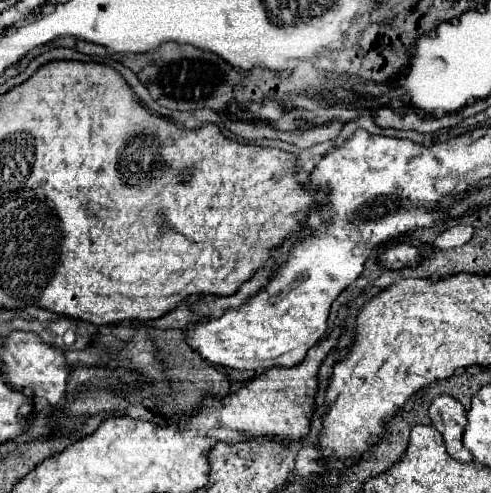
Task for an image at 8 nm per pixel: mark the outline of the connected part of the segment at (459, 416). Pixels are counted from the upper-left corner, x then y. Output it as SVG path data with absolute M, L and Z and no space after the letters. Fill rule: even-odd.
M437 396L429 408L433 426L443 434L447 452L457 462L473 462L473 454L463 446L463 428L467 424L465 408L453 396Z

